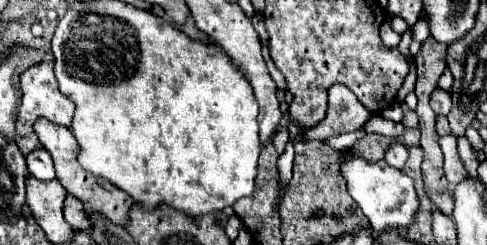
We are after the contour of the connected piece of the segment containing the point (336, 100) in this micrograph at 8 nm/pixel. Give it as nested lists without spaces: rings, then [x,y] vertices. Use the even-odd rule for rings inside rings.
[[[334,85],[328,93],[326,117],[318,123],[318,127],[302,129],[302,139],[326,141],[330,137],[360,129],[368,119],[370,113],[360,105],[360,101],[344,85]]]

